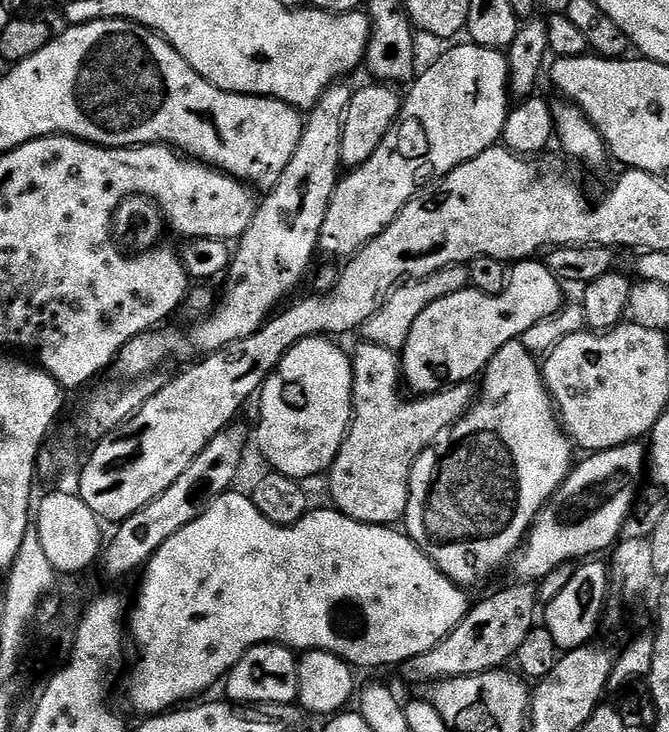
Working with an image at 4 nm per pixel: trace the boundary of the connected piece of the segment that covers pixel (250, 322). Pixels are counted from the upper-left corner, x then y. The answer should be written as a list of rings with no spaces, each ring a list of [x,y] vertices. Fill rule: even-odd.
[[[337,82],[330,85],[329,88],[325,90],[325,92],[322,94],[322,98],[318,98],[318,102],[314,107],[307,109],[306,115],[303,117],[304,133],[298,142],[298,150],[294,150],[294,158],[290,158],[290,163],[286,165],[286,170],[282,170],[282,178],[278,178],[278,182],[274,187],[272,187],[272,191],[263,197],[264,200],[261,199],[259,203],[257,203],[256,213],[250,222],[250,226],[246,226],[246,230],[243,234],[240,235],[240,239],[235,245],[234,251],[231,253],[228,271],[222,280],[222,283],[224,283],[224,293],[222,293],[221,296],[219,293],[218,299],[215,301],[211,313],[205,315],[203,318],[197,319],[200,321],[198,321],[197,324],[193,326],[193,328],[186,329],[185,332],[179,332],[179,330],[176,328],[168,328],[169,326],[164,326],[159,330],[153,330],[150,332],[143,332],[142,334],[138,334],[135,338],[133,338],[133,340],[126,342],[126,346],[124,349],[122,349],[122,351],[120,351],[120,355],[114,364],[115,371],[118,370],[122,375],[128,376],[124,378],[139,378],[141,376],[149,375],[149,373],[151,373],[153,370],[159,369],[156,367],[158,367],[159,364],[166,363],[167,360],[171,358],[171,356],[173,356],[173,358],[176,360],[188,360],[184,362],[192,362],[197,358],[203,358],[210,355],[211,352],[217,352],[226,346],[230,346],[230,342],[238,342],[242,338],[250,338],[250,334],[254,334],[256,331],[258,331],[258,329],[264,325],[264,323],[273,315],[273,313],[275,313],[277,309],[279,309],[281,305],[285,303],[284,296],[289,295],[288,297],[291,297],[293,295],[291,292],[294,291],[295,288],[303,282],[304,275],[306,275],[306,280],[310,269],[313,267],[312,259],[314,259],[315,256],[318,256],[318,249],[320,247],[320,235],[322,234],[322,222],[326,222],[326,210],[330,206],[330,198],[334,194],[337,183],[342,176],[342,165],[340,162],[340,155],[342,154],[342,126],[344,125],[344,119],[346,118],[346,110],[352,101],[353,91],[353,85],[348,85],[348,82]]]

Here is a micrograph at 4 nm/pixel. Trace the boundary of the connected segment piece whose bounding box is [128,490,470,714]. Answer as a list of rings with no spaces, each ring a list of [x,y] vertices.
[[[229,490],[218,496],[214,502],[208,504],[208,509],[198,517],[190,526],[182,526],[174,538],[166,538],[162,546],[149,558],[143,569],[144,581],[140,584],[140,593],[136,596],[136,609],[130,612],[130,636],[136,639],[140,647],[140,661],[132,672],[132,681],[128,684],[128,700],[136,712],[143,714],[163,714],[177,706],[183,705],[191,696],[204,692],[221,683],[227,677],[230,669],[237,664],[250,650],[259,644],[285,644],[293,650],[315,650],[317,652],[332,652],[355,666],[360,668],[384,668],[387,664],[403,666],[410,658],[418,658],[418,654],[426,654],[462,618],[470,607],[470,599],[463,587],[457,586],[448,576],[442,574],[442,570],[436,568],[436,564],[424,551],[403,531],[383,524],[359,524],[341,512],[331,507],[324,508],[321,512],[310,510],[290,528],[279,528],[274,522],[267,520],[254,506],[251,495],[244,496],[237,490]]]

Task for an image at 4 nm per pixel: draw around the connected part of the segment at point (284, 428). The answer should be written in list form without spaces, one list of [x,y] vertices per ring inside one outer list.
[[[323,335],[298,342],[258,393],[260,425],[254,428],[255,443],[260,443],[267,467],[291,480],[308,482],[319,472],[327,473],[352,421],[352,361],[336,344]]]

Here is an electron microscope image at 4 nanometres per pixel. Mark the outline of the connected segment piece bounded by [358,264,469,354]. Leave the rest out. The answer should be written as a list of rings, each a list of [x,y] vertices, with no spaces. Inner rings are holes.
[[[451,264],[450,267],[425,276],[422,280],[405,282],[385,296],[380,309],[359,328],[359,335],[364,335],[361,337],[369,344],[377,344],[397,354],[403,353],[406,338],[410,338],[410,326],[418,322],[418,314],[422,314],[422,310],[426,310],[426,306],[430,306],[438,298],[458,294],[466,287],[469,287],[468,270],[462,264]]]

